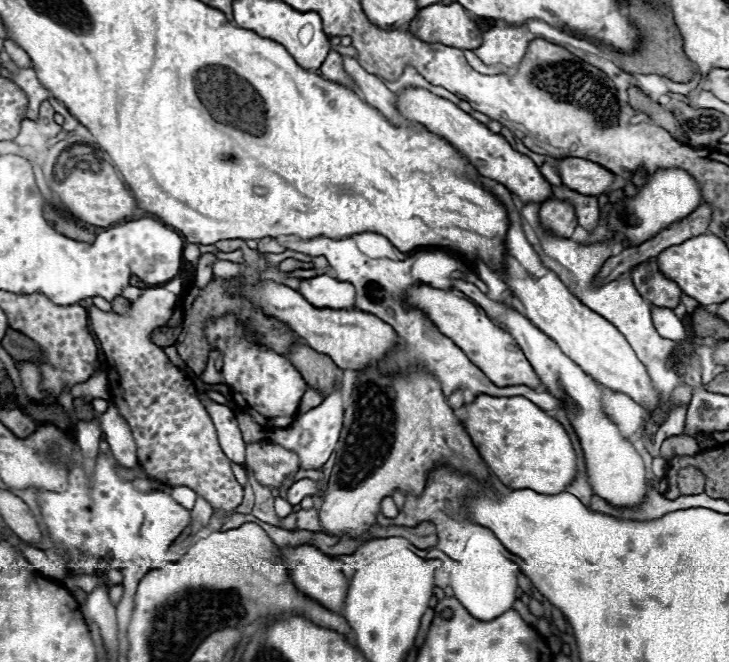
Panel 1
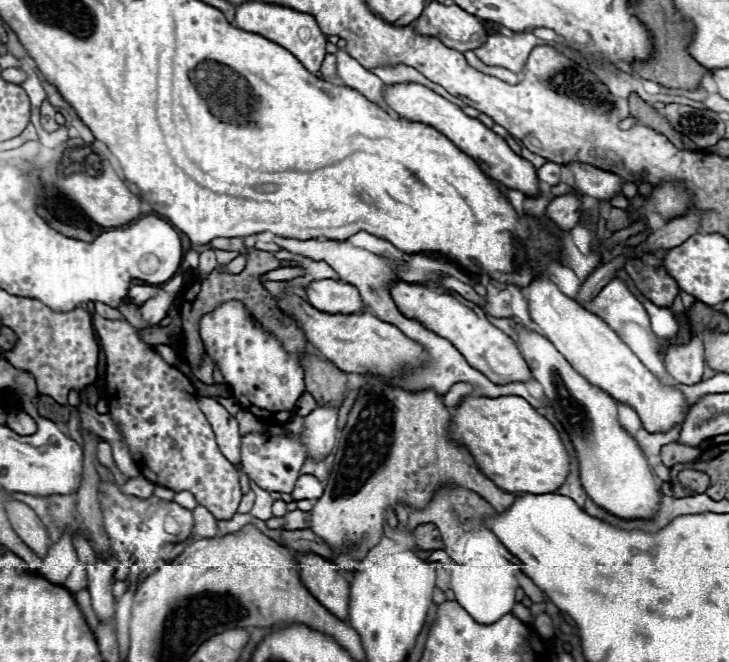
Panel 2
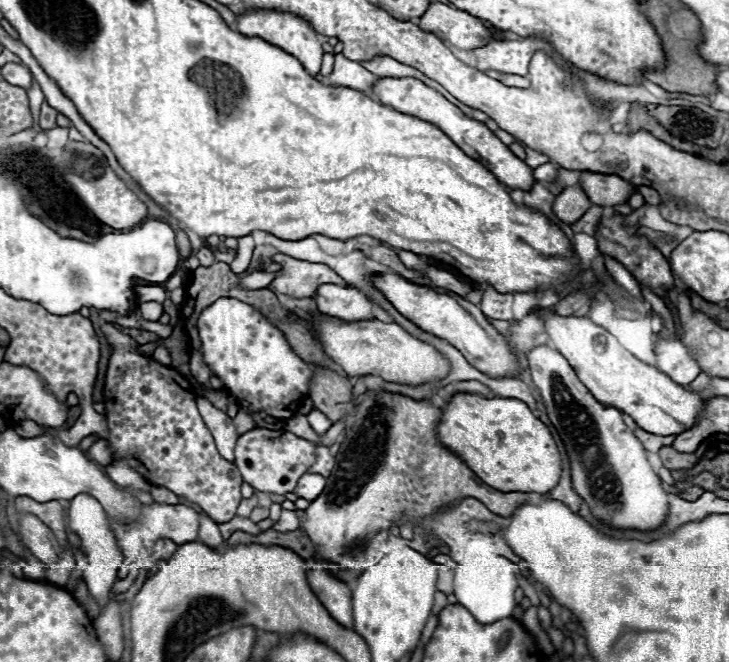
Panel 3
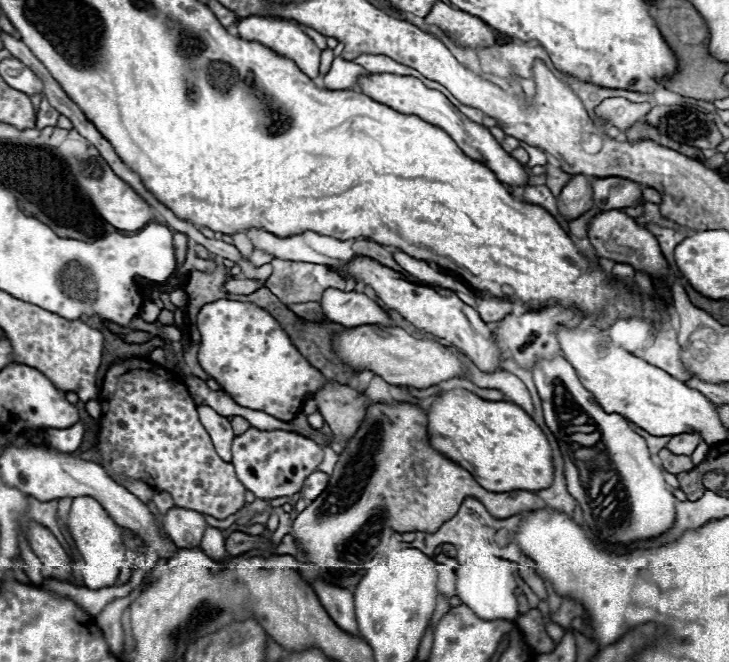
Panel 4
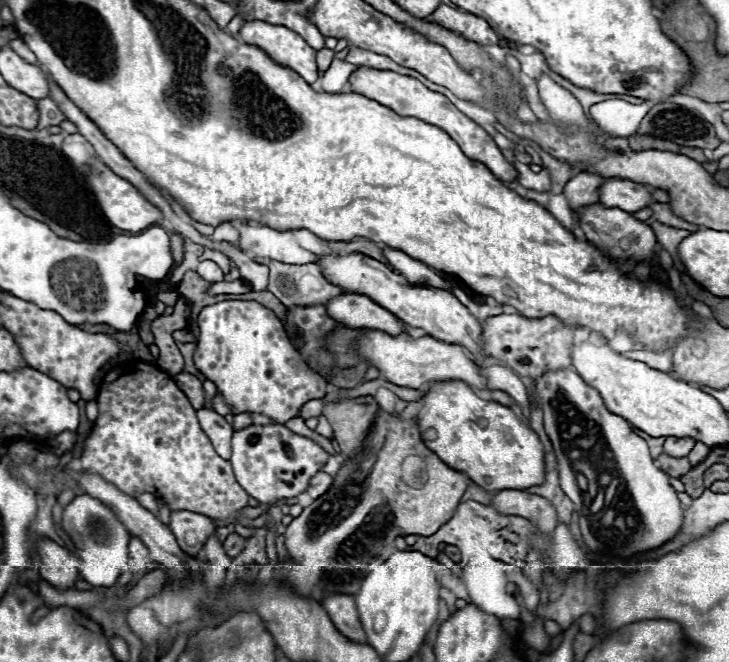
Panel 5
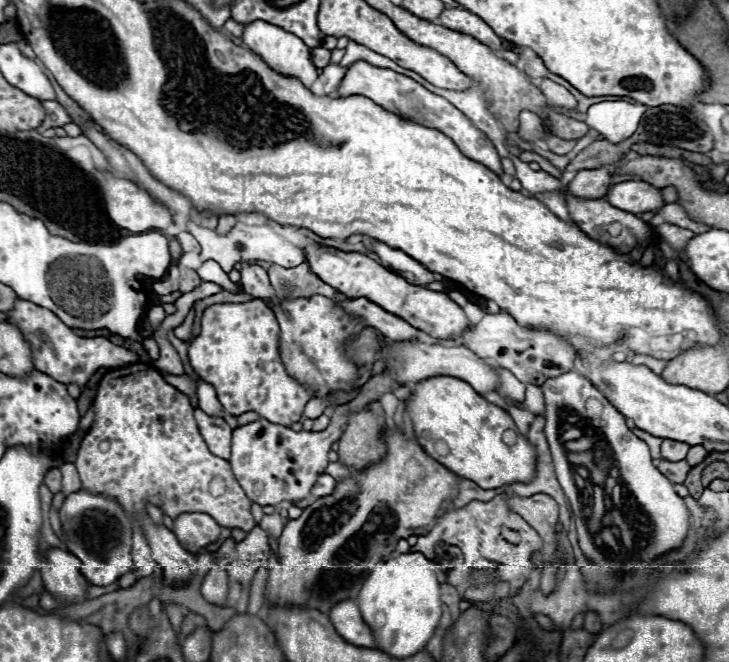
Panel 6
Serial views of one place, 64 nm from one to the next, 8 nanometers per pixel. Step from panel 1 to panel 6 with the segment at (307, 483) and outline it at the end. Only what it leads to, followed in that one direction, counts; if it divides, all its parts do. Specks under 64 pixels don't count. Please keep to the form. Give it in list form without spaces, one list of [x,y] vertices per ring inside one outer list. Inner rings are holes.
[[[324,473],[318,477],[318,484],[314,486],[314,490],[312,490],[312,496],[316,496],[316,498],[322,498],[322,496],[326,496],[326,494],[332,494],[334,490],[336,490],[336,480],[330,475]]]

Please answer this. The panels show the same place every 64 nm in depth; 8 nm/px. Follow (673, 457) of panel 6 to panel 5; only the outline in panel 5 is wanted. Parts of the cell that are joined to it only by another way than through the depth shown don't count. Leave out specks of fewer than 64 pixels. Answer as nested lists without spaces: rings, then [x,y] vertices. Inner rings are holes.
[[[666,438],[664,454],[672,456],[672,458],[684,458],[694,448],[694,444],[696,442],[690,440],[690,438]]]

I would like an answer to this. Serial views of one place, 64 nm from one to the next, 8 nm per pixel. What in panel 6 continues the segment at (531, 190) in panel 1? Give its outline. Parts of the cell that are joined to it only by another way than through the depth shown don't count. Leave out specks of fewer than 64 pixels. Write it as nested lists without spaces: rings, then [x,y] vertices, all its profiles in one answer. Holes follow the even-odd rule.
[[[360,60],[360,62],[354,62],[354,64],[348,66],[338,90],[334,92],[334,96],[338,96],[338,98],[346,98],[346,96],[354,96],[354,94],[374,100],[378,106],[382,106],[384,110],[388,110],[392,114],[398,114],[398,116],[408,118],[408,120],[414,120],[418,124],[424,124],[426,128],[440,130],[450,140],[454,140],[454,144],[458,146],[458,150],[464,156],[484,164],[486,168],[490,168],[498,176],[504,174],[502,172],[502,164],[500,164],[500,156],[496,154],[496,148],[492,146],[492,142],[460,110],[456,110],[448,100],[428,92],[416,80],[412,80],[408,76],[402,76],[402,74],[396,74],[394,70],[378,68],[378,66],[372,66],[372,64],[364,62],[364,60]]]

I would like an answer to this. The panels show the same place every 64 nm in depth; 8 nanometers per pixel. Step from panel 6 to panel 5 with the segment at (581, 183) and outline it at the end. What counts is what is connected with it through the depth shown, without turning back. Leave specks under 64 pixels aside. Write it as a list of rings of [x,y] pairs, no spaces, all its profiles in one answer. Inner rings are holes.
[[[592,172],[576,174],[564,188],[564,196],[572,210],[578,210],[588,204],[596,204],[600,200],[600,186],[606,182],[604,176]]]

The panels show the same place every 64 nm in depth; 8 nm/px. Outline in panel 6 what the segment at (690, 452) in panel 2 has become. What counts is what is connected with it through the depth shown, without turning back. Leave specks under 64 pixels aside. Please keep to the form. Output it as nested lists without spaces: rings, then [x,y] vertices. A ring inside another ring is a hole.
[[[660,460],[658,462],[658,470],[666,476],[666,478],[670,478],[672,482],[676,482],[676,484],[682,484],[684,480],[686,480],[686,474],[690,472],[690,464],[686,462],[686,460],[680,460],[680,462],[670,462],[670,460]]]

